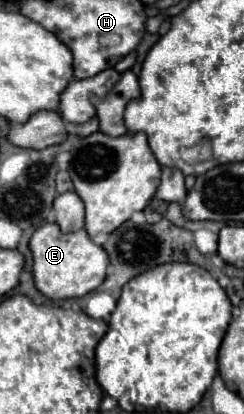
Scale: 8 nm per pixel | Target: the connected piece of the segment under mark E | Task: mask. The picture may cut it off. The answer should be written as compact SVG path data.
M46 223L34 231L30 249L34 255L34 283L38 291L50 299L84 297L86 293L100 287L106 279L110 257L106 257L106 251L96 245L84 229L64 235L56 223Z

